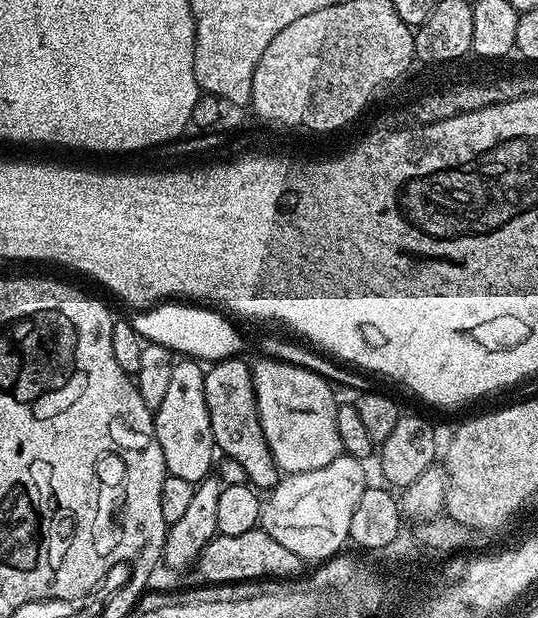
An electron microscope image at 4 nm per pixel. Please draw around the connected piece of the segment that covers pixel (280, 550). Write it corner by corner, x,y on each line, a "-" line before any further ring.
257,526
245,534
216,535
203,547
197,557
199,572
208,585
229,584
234,581
258,581
264,578
298,577
304,571
305,562
293,550
281,546
274,538

